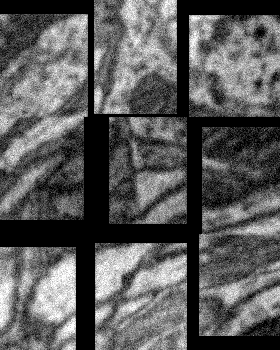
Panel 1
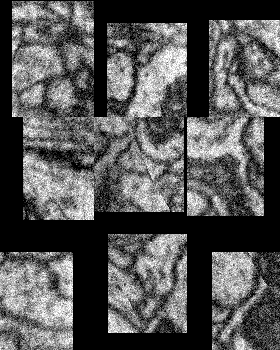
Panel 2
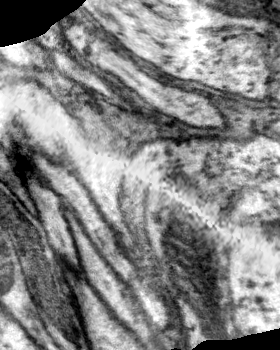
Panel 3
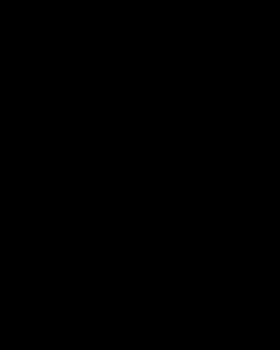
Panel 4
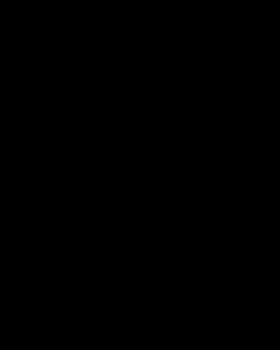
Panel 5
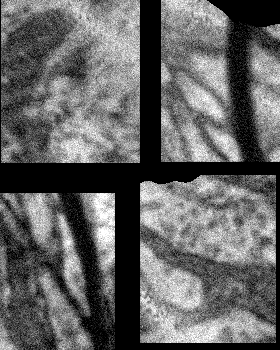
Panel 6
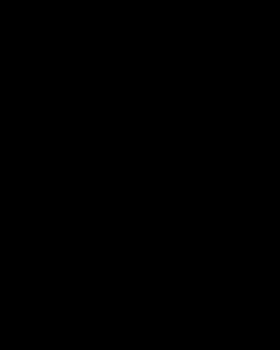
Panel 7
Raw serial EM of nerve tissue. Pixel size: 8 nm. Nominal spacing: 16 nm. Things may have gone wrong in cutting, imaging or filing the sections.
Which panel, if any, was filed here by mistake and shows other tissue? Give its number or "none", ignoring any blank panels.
2

